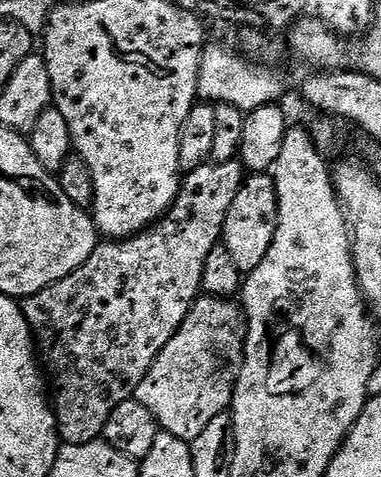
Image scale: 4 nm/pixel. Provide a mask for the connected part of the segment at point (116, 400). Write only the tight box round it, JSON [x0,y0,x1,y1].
[22,159,245,444]

